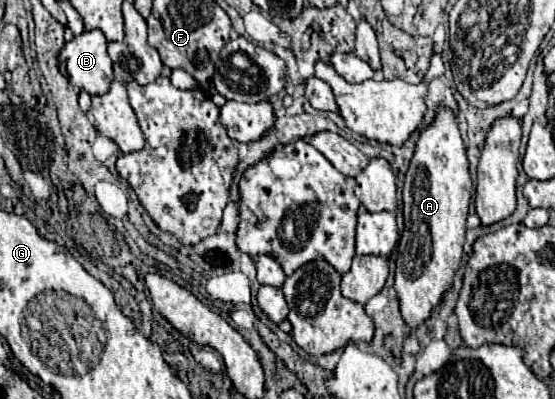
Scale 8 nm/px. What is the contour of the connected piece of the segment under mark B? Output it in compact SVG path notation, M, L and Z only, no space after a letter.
M91 29L91 31L83 31L81 35L67 41L59 53L59 67L71 85L85 89L89 95L107 93L109 85L113 81L113 67L111 67L109 55L107 55L105 35L99 29Z

